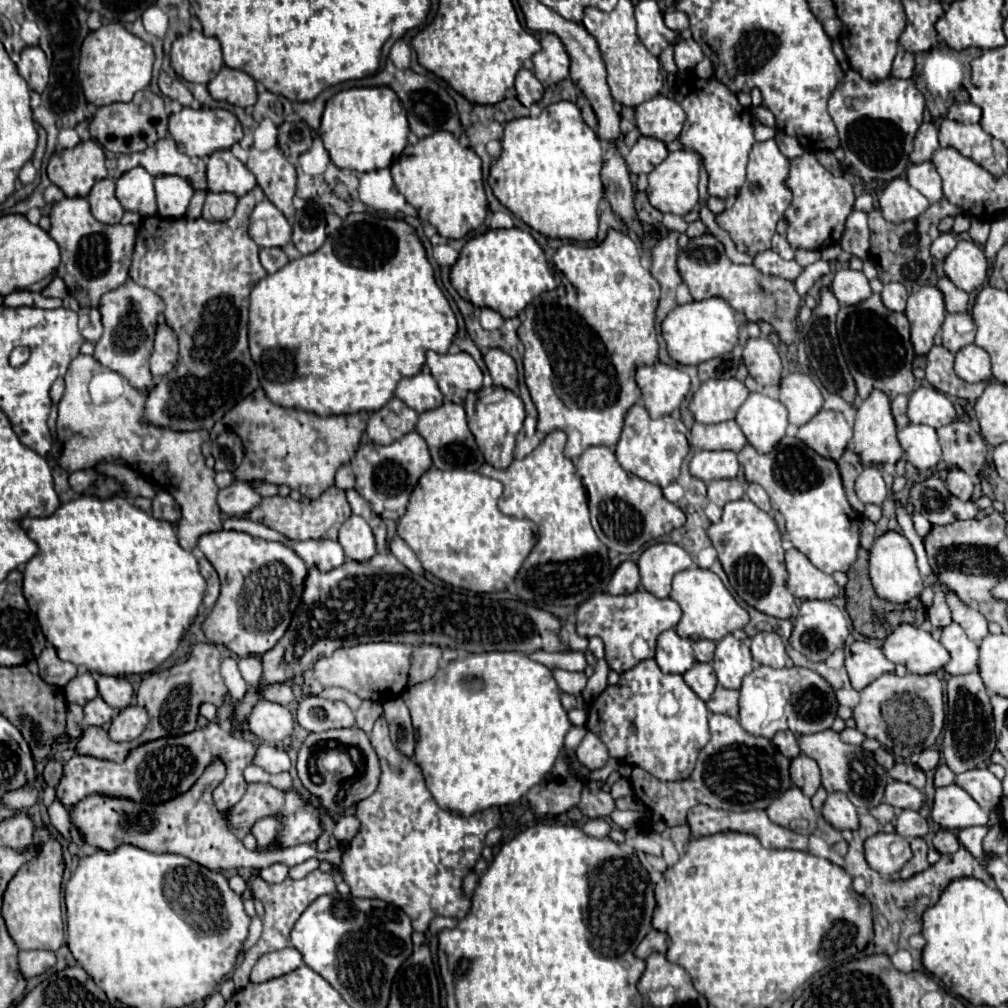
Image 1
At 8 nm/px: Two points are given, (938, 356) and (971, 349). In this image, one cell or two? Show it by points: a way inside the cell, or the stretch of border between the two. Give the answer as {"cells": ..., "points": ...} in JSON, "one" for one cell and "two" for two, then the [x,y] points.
{"cells":"two","points":[[955,355],[954,368],[956,374],[962,380],[971,384],[979,384],[985,381],[990,382]]}

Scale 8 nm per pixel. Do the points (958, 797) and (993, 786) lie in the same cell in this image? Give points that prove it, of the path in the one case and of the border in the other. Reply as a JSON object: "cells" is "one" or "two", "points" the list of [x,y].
{"cells":"two","points":[[955,783],[962,786],[984,810],[990,813]]}

